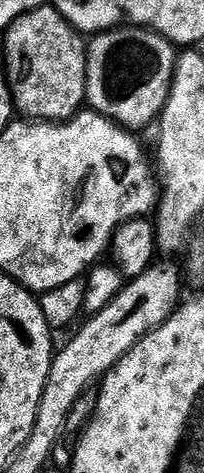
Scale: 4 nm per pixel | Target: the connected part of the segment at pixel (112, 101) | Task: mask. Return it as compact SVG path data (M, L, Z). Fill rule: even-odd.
M117 27L93 36L88 45L87 104L127 130L151 126L167 103L177 56L177 46L143 27Z

